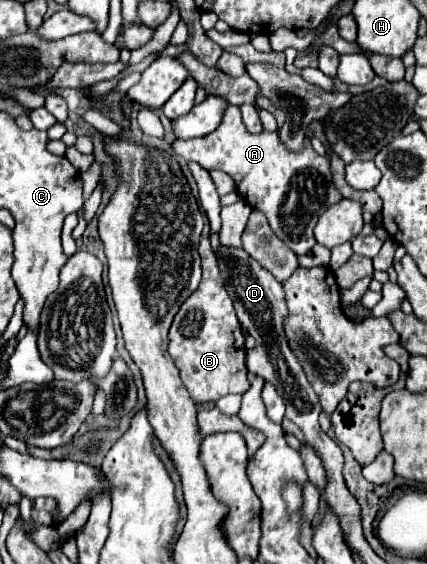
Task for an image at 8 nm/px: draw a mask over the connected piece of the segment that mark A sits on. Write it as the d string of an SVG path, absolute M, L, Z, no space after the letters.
M238 106L226 108L222 124L212 134L192 140L176 140L172 150L177 156L198 162L206 170L222 170L232 176L240 196L268 218L274 234L294 254L308 254L312 250L316 244L312 230L320 214L342 200L342 194L338 194L332 182L330 160L326 156L318 156L310 142L306 142L302 152L290 152L276 132L250 134L242 122Z

